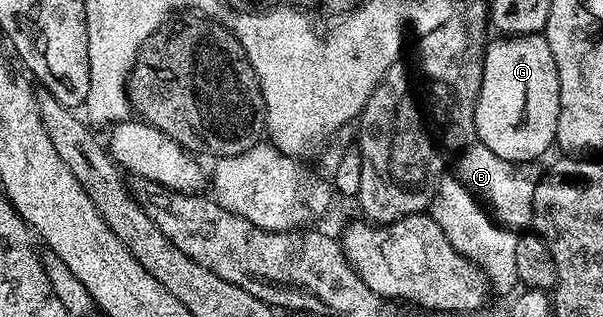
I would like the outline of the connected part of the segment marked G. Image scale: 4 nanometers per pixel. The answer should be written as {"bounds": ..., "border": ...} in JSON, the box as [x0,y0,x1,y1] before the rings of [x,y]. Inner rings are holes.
{"bounds":[475,34,561,164],"border":[[[536,34],[534,36],[504,36],[495,38],[488,43],[483,53],[483,77],[481,78],[481,90],[477,98],[477,110],[475,111],[475,135],[478,143],[483,144],[497,158],[512,160],[518,164],[538,161],[538,156],[546,154],[555,144],[555,135],[557,134],[557,114],[561,110],[561,90],[559,89],[559,79],[557,78],[557,62],[553,62],[553,50],[549,50],[549,42],[546,35]]]}

